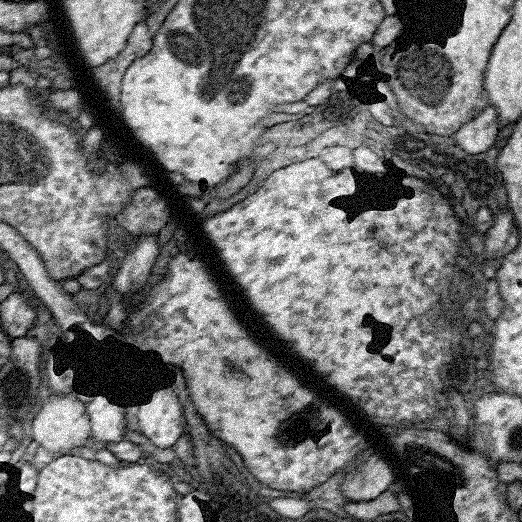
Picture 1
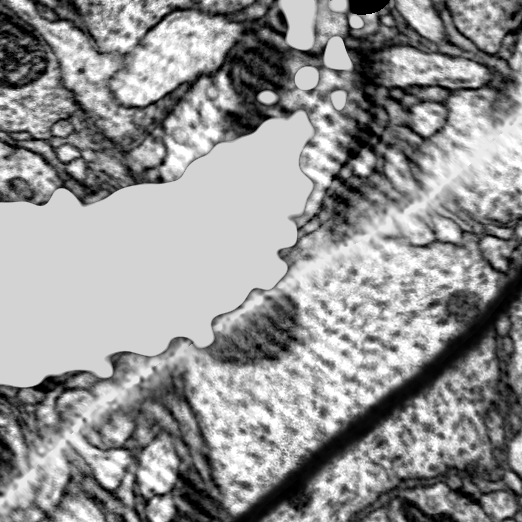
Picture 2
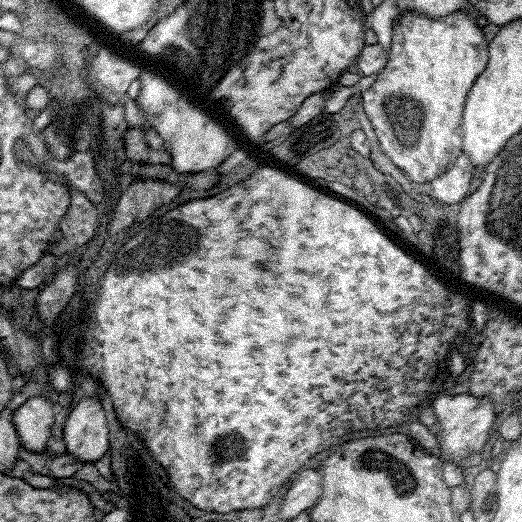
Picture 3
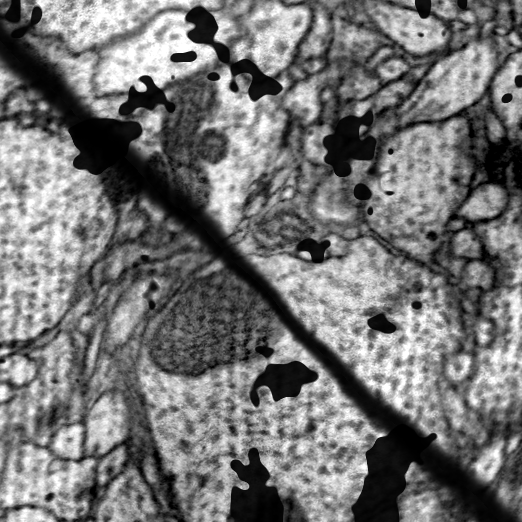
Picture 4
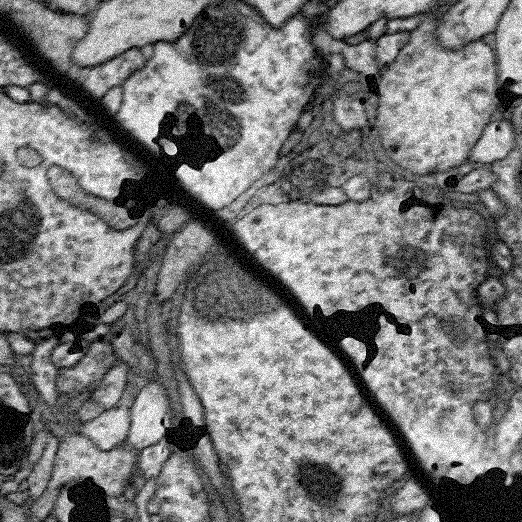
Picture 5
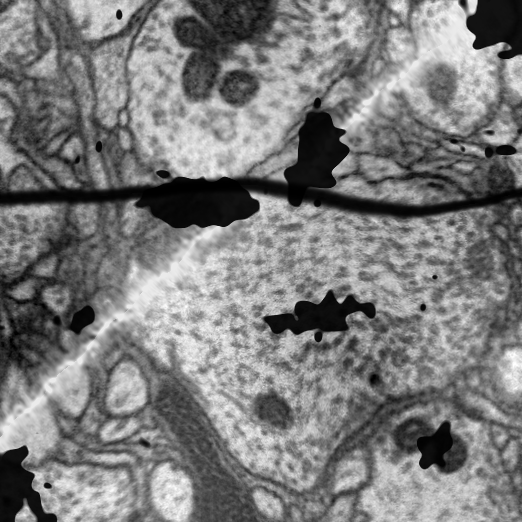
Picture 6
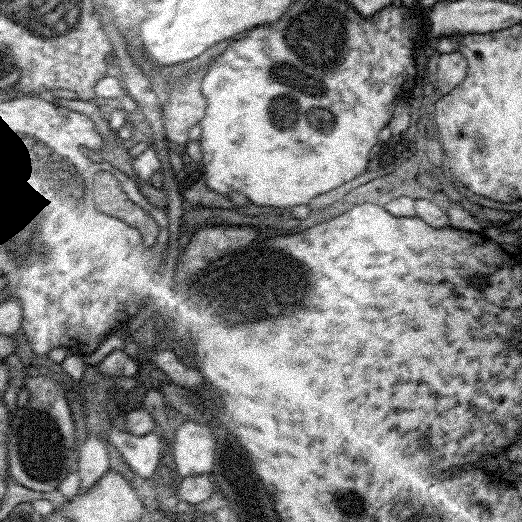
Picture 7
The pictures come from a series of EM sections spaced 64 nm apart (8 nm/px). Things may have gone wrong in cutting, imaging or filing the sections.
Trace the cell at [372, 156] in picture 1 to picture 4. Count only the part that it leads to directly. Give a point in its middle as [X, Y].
[338, 247]

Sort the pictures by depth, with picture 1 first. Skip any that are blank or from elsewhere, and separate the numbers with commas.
1, 3, 6, 7, 2, 5, 4

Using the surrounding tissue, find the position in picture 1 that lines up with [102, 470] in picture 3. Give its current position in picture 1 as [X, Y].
[177, 451]

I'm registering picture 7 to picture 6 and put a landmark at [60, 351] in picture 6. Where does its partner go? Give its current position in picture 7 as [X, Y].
[131, 408]

